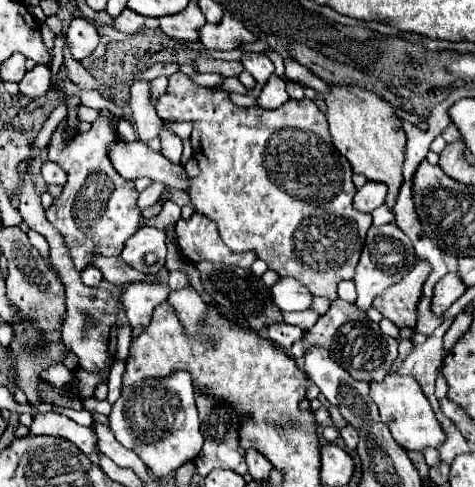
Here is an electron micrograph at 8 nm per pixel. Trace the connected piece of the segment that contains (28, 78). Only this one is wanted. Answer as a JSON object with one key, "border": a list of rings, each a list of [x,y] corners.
{"border":[[[35,65],[31,71],[27,71],[23,81],[19,83],[19,89],[27,97],[41,97],[51,89],[49,77],[51,77],[51,71],[47,65]]]}

